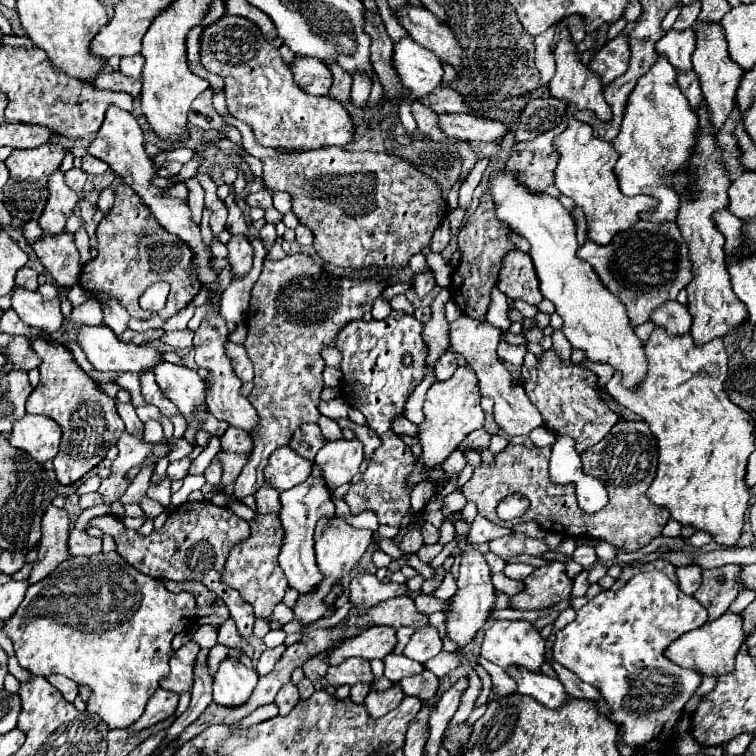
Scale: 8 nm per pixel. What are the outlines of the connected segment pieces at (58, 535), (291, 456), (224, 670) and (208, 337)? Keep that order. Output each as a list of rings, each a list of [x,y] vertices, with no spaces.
[[[48,506],[46,514],[42,518],[42,542],[40,542],[40,554],[38,560],[32,566],[30,584],[42,580],[52,570],[56,570],[58,564],[70,558],[68,552],[68,512],[64,508]]]
[[[290,446],[278,448],[264,468],[266,484],[276,488],[278,492],[284,492],[288,488],[294,488],[296,484],[304,482],[312,472],[312,462],[304,460],[302,456],[296,456]]]
[[[226,656],[214,674],[214,702],[240,706],[250,698],[256,682],[258,674],[252,668],[238,662],[238,658]]]
[[[212,314],[206,316],[204,322],[200,324],[200,328],[194,334],[194,350],[196,350],[196,364],[210,370],[212,378],[210,378],[210,390],[206,394],[206,404],[212,416],[216,416],[218,420],[228,422],[234,428],[242,428],[246,432],[254,432],[258,428],[258,414],[252,408],[252,404],[248,402],[248,398],[244,398],[240,394],[240,386],[242,382],[234,376],[232,366],[230,366],[230,358],[226,356],[224,350],[224,342],[228,338],[228,328],[226,328],[226,320],[220,314]]]

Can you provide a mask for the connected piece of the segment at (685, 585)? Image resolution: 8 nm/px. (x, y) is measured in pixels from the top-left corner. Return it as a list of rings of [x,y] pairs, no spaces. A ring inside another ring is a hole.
[[[692,564],[692,566],[684,566],[684,568],[678,568],[676,570],[676,576],[678,576],[678,586],[684,594],[692,594],[700,582],[702,582],[702,568]]]

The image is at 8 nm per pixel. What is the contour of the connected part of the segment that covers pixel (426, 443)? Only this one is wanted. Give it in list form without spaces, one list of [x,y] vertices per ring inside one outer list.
[[[458,366],[454,376],[444,380],[444,382],[434,382],[426,394],[424,402],[424,416],[426,422],[420,424],[420,442],[422,442],[422,458],[416,464],[416,470],[410,474],[408,482],[418,484],[424,480],[422,468],[424,466],[440,466],[442,460],[470,434],[472,430],[478,430],[484,426],[484,412],[480,408],[480,390],[478,390],[478,380],[472,368],[468,366]]]

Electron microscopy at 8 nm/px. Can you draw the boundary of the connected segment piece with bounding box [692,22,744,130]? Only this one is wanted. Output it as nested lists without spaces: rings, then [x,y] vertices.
[[[694,22],[692,30],[696,32],[696,50],[692,54],[692,66],[700,78],[702,94],[708,102],[708,110],[712,116],[710,120],[712,120],[714,128],[720,130],[720,126],[728,118],[728,112],[734,108],[734,96],[736,96],[736,90],[738,90],[744,70],[728,56],[724,28],[720,28],[720,22]]]

